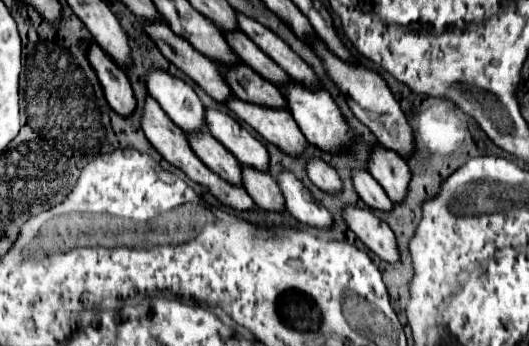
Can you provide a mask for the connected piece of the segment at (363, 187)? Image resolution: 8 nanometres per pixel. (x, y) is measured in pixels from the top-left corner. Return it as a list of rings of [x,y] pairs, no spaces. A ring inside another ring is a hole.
[[[367,171],[353,173],[353,185],[367,207],[377,209],[377,211],[389,211],[389,207],[393,207],[391,199],[385,195],[381,185]]]

